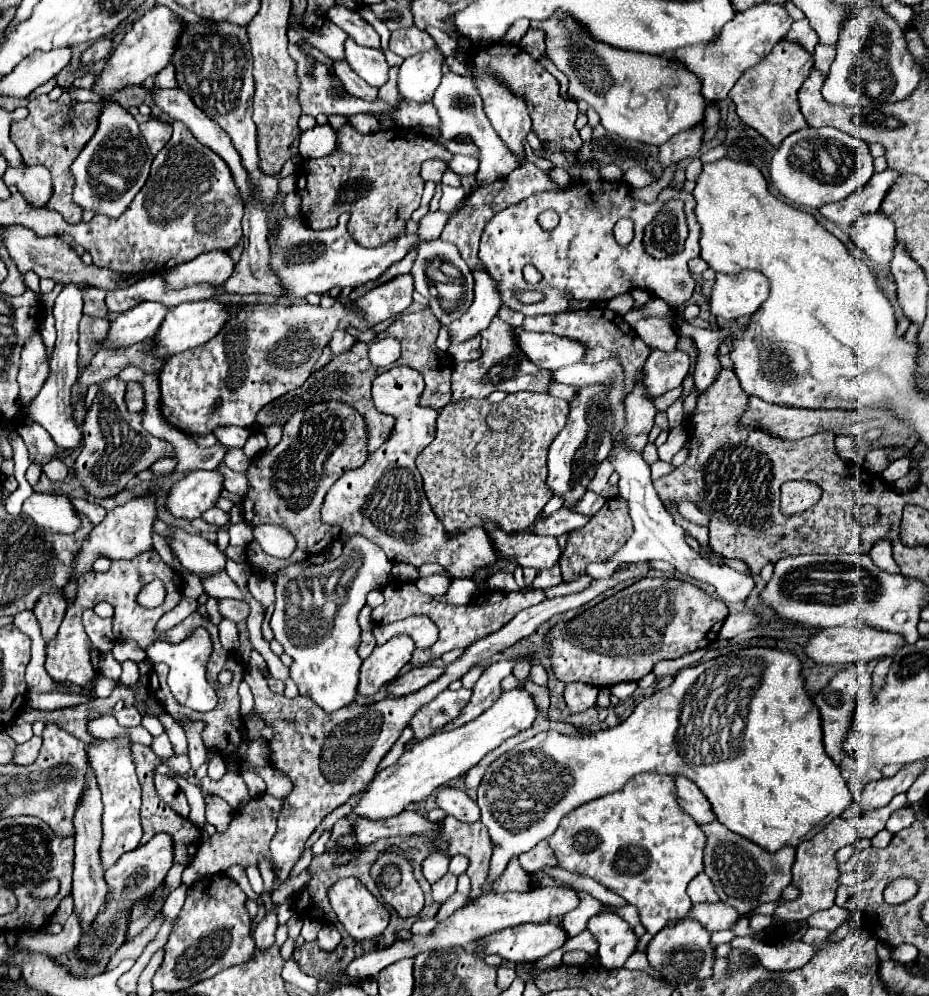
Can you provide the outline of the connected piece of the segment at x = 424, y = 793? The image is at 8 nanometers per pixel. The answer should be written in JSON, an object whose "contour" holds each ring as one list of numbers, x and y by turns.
{"contour":[[526,689,502,693,496,705,486,709,480,717,476,717,476,721,470,721,468,725,462,725,452,733,438,733,416,743,412,749,404,751,394,765,378,771,372,783,364,789,356,807,348,813,350,825,352,827,356,825,356,817,364,817,370,821,396,817,408,805,426,801,436,789,448,785,452,779,476,767,492,749,502,745,506,739,528,729,536,717,538,717,536,705]]}

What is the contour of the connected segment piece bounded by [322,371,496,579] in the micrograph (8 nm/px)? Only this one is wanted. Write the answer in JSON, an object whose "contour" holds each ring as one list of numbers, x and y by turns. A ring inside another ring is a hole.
{"contour":[[384,371,374,379,374,403,380,411,396,417,394,431,374,453,368,455,366,465,344,473,328,491,322,505,322,521,340,525,342,537,360,533,378,545,392,563,410,563,420,567,422,563,442,565,454,579,470,579,474,571,496,563,496,551,482,527,472,527,466,533,450,537,440,519,434,515,424,489,422,477,414,465,420,451,436,437,438,411,432,407,406,405,406,381,390,387,390,371]]}

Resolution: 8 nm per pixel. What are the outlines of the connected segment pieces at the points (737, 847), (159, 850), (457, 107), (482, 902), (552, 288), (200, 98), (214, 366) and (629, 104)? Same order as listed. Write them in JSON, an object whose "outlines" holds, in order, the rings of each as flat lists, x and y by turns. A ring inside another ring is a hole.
{"outlines":[[[712,821,700,825,706,835,704,845,704,873,716,887,718,897,732,905,738,913,748,915,758,905,776,901,786,885,792,883,792,861,794,861,794,847,784,847,778,853,766,853,756,843,732,833,722,823]],[[160,833,160,835,152,837,152,841,148,841,148,845,132,849,132,853,124,853,124,857,120,857,120,861,116,861,116,865,112,865,106,871,106,883,110,887,106,907,104,907,104,911,100,911,96,915,90,931,84,933,76,945,74,953,78,955,80,961,94,963,94,965,108,965,110,957,126,943,128,919,130,919,134,903,138,903,140,899,154,893,162,885,170,867,172,867,172,839,164,837,164,833]],[[448,73,442,77,442,85,438,87,436,91,436,97,434,97,434,107,438,109,438,115,442,119,442,125,440,125,440,133,442,137,446,139,454,139,456,135,460,133,468,133,474,143,478,145,480,149,480,169,476,173,476,179,478,179,478,185,480,187,486,187,498,179,504,179,508,177,514,169,516,169,516,157,514,153,506,147,506,143,496,135,496,131,492,129,486,113,484,113,484,107,482,107,482,99,480,95,476,93,470,77,460,77,456,73]],[[534,887,528,893,488,893,464,905,462,909,454,911,446,921,438,921,438,925,428,935,412,935,410,939,396,941,384,949,376,949,352,959,348,967,342,971,342,977,352,977,352,979,376,977,386,965,392,965,394,961,400,961,404,957,414,959,420,953,442,949,442,947,468,947,480,937,486,937,488,933,516,927,520,923,544,923,548,917,564,917,568,911,576,907,578,907,578,895,574,889]],[[576,181,574,187,534,193,522,203,496,213,482,233,478,257,484,263,486,273,498,283,502,305,524,315,568,311,568,291,574,295,574,301,610,301,618,295,630,293,632,289,642,289,648,291,652,297,666,301,672,307,680,307,692,297,696,287,696,281,692,279,686,265,688,259,698,257,700,253,700,225,694,215,694,201,696,199,692,197,692,193,666,187,660,191,654,203,644,203,632,197,630,187,624,181],[672,197,682,199,686,203,690,227,686,251,682,251,676,257,652,259,644,253,642,247,644,227,656,217,664,201],[546,209,552,209,560,215,560,223,552,231,544,231,538,225,538,213],[620,217,630,217,634,221,634,239,626,247,620,247,612,233],[524,265,534,265,542,273,540,283,528,285,526,281,522,281],[514,289,542,291,546,299,534,305,524,305,516,301]],[[206,21,184,25,174,55,172,65,176,67,178,87,190,95,196,107,200,107,212,121,216,121,232,139,234,147,240,151,244,167,252,177,264,181,264,197,274,201,278,195,278,179,264,177,258,173,256,165,260,157,256,153,256,127,252,121,252,53,248,45,246,27,228,21]],[[400,275,380,287,368,291,358,301,350,301,360,311,352,311,342,303,334,303,330,309,314,307,308,303,302,305,262,305,262,303,242,303,240,309,230,311,230,319,224,323,220,333,212,337,208,343,198,345,196,349,188,349,176,357,170,357,164,363,164,371,160,371,160,411,162,417,186,435,206,435,222,425,238,425,252,427,256,423,258,411,282,397,284,393,296,389,310,377,310,369,320,357,320,349,330,343,332,333,336,329,346,331,348,327,356,327,360,331,370,329,372,325,386,321,394,315,404,313,412,303,412,275]],[[550,17,548,21,534,21,532,27,546,33,548,57,570,79,568,95,572,99,584,99,594,107,608,133,660,145,704,119,706,101,700,93,700,81,680,63,666,57,620,51,592,41,572,19]]]}

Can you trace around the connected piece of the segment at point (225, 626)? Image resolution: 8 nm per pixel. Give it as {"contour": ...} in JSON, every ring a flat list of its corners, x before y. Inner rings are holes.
{"contour":[[222,618,218,629,222,646,228,651,237,651,240,646,237,625,226,618]]}

